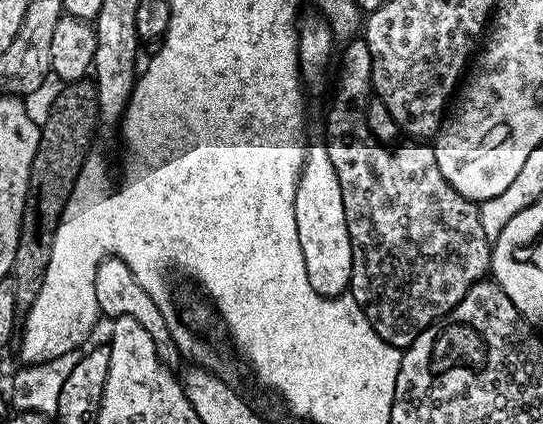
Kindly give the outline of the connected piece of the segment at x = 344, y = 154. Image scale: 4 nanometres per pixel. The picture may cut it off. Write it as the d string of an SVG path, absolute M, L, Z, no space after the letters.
M355 41L348 42L347 47L343 51L343 60L339 63L339 80L335 83L335 95L339 100L332 105L327 111L327 136L325 136L325 142L329 149L329 161L333 161L333 169L337 169L337 181L341 181L341 201L345 201L345 221L347 222L347 228L349 229L349 241L351 242L351 248L353 249L353 269L351 270L351 285L349 288L349 294L357 301L357 305L365 313L365 317L373 325L373 329L379 335L380 340L386 343L390 347L396 349L406 349L412 342L418 337L420 333L426 330L427 327L434 323L438 323L443 316L449 314L451 310L465 297L467 291L479 280L486 280L491 270L491 248L493 243L486 239L485 230L482 229L481 217L479 216L479 207L472 203L471 200L461 197L461 193L457 193L457 189L453 189L453 185L449 185L449 181L445 181L445 177L441 177L441 169L437 169L437 157L435 156L434 146L428 145L423 141L407 141L404 147L396 146L394 149L388 149L384 144L380 143L379 140L371 136L371 131L367 128L367 120L361 107L358 107L354 103L354 99L359 95L359 51L361 55L361 47L355 44Z

